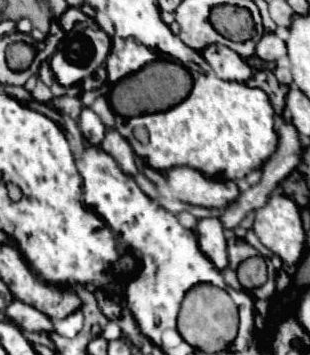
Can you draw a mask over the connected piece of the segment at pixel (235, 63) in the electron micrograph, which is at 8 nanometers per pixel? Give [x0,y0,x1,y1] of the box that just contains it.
[203,45,253,83]

